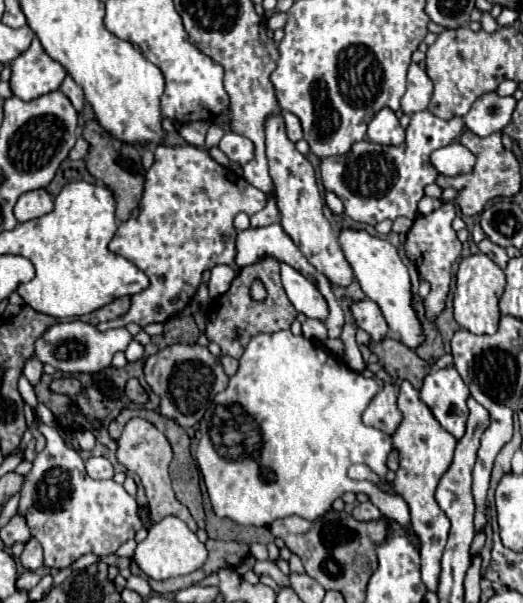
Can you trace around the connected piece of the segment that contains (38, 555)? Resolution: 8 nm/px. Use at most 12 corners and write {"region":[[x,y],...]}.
{"region":[[36,538],[26,542],[20,562],[28,570],[38,570],[42,546]]}

